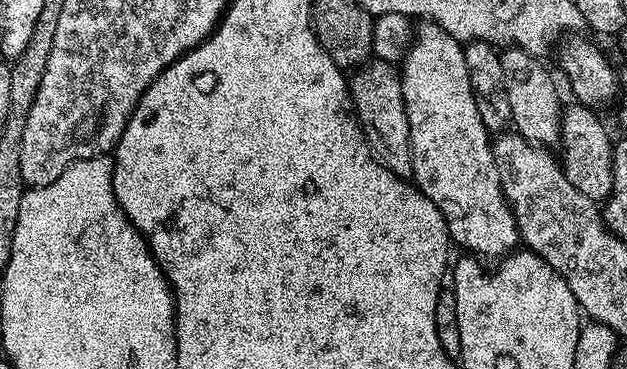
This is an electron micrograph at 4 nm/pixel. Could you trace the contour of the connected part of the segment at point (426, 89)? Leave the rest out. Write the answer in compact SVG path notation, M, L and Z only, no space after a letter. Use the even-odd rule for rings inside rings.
M431 20L425 21L422 26L424 27L422 27L421 30L419 27L419 29L415 31L414 41L411 48L408 49L408 55L402 60L402 73L400 74L402 96L404 97L404 103L406 104L406 116L410 120L410 144L412 145L413 152L412 178L414 179L414 184L442 212L442 216L448 225L449 239L451 239L455 245L457 242L457 244L464 249L461 251L467 252L472 256L479 256L481 259L503 259L505 256L513 253L513 251L517 249L518 243L520 242L520 230L516 227L516 218L512 214L512 207L508 205L508 201L504 195L504 189L500 183L500 173L498 172L498 168L480 168L480 166L478 166L478 164L484 164L484 162L474 162L474 152L472 152L474 146L472 146L472 138L470 138L470 144L468 144L468 142L458 142L458 96L460 96L458 92L462 90L462 76L464 76L462 70L468 70L467 68L462 68L462 62L466 62L464 52L458 52L458 47L462 44L454 36L447 34L447 32L438 32L438 26Z

